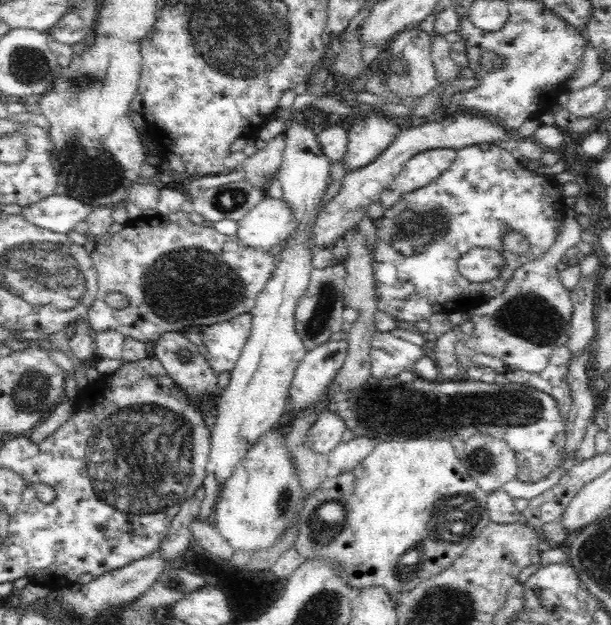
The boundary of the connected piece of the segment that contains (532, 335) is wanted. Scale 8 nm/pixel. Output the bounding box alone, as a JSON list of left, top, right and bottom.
[466,208,583,373]

